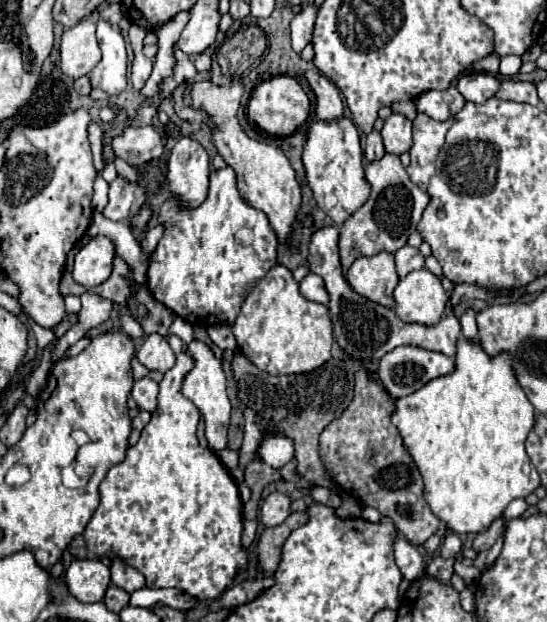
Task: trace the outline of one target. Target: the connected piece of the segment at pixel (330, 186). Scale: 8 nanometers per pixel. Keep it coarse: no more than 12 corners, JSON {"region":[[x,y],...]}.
{"region":[[352,120],[312,122],[302,160],[342,226],[370,196]]}

